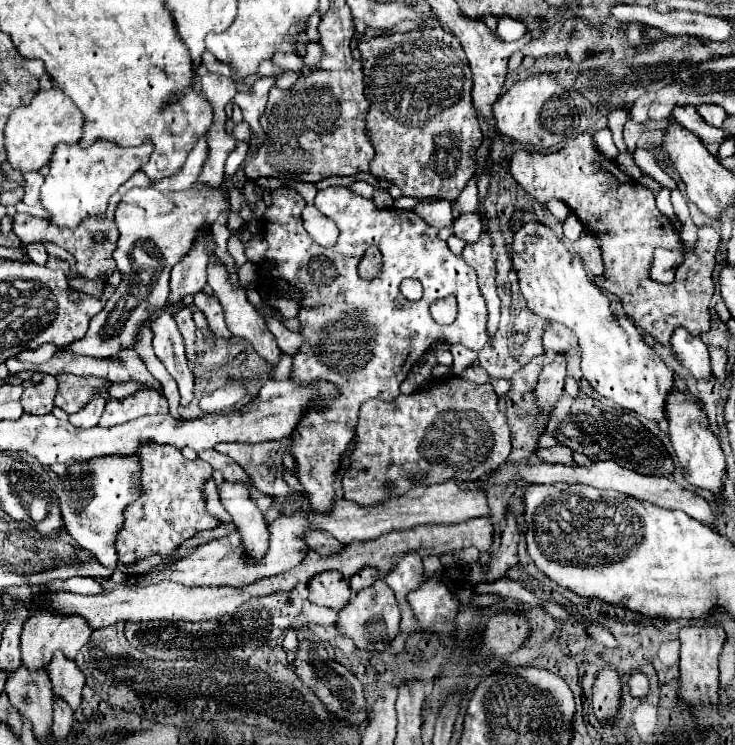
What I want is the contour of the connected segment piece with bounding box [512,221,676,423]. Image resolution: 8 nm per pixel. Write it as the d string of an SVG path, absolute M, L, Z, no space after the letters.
M530 221L514 233L512 251L520 291L528 307L536 315L558 321L576 333L582 349L582 375L592 389L616 407L642 415L648 421L666 421L666 397L676 387L674 371L644 341L628 315L612 313L610 299L594 285L582 263L564 247L564 241L548 225Z

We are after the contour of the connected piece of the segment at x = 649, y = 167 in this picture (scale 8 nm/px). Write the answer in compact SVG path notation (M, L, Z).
M638 149L638 167L640 167L646 175L650 175L654 181L658 181L662 187L666 187L666 189L676 189L676 181L674 181L672 177L668 177L668 175L658 167L658 163L656 163L656 159L654 159L654 155L652 155L650 151Z

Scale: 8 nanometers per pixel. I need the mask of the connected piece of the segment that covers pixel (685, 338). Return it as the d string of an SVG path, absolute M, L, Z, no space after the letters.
M678 327L670 337L670 345L676 361L682 367L686 367L696 379L704 379L704 381L710 379L712 375L710 355L708 355L708 347L700 337L686 333L684 327Z

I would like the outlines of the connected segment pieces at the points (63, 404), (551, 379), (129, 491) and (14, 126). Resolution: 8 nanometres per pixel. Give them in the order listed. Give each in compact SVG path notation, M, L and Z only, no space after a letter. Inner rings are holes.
M62 375L56 379L60 383L56 405L66 413L80 411L90 401L90 397L94 397L96 391L100 391L102 385L106 383L98 377L74 377L74 375Z
M556 355L552 363L544 365L536 385L536 399L540 409L544 411L544 417L554 409L558 397L562 395L564 379L566 379L566 357Z
M104 455L68 465L68 473L54 483L54 493L60 501L66 531L76 539L80 547L92 551L96 555L96 561L100 561L110 571L114 571L118 563L114 541L124 525L124 509L142 495L140 471L142 465L138 457Z
M60 87L38 91L28 107L18 107L8 119L8 125L4 129L8 161L14 165L14 169L22 173L34 169L38 171L50 163L52 151L58 143L78 143L82 139L82 133L84 115L78 107L74 107L74 101Z

